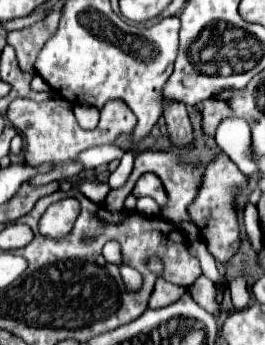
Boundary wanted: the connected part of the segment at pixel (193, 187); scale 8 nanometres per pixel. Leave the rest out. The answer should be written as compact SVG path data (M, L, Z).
M145 150L139 156L135 156L133 170L126 183L117 189L112 189L105 200L105 207L109 211L124 210L124 202L143 173L153 172L161 178L165 192L167 192L167 204L161 208L161 218L179 226L181 222L191 222L189 206L199 194L199 186L203 182L203 164L197 164L189 160L185 154L179 152L165 152L165 150Z

